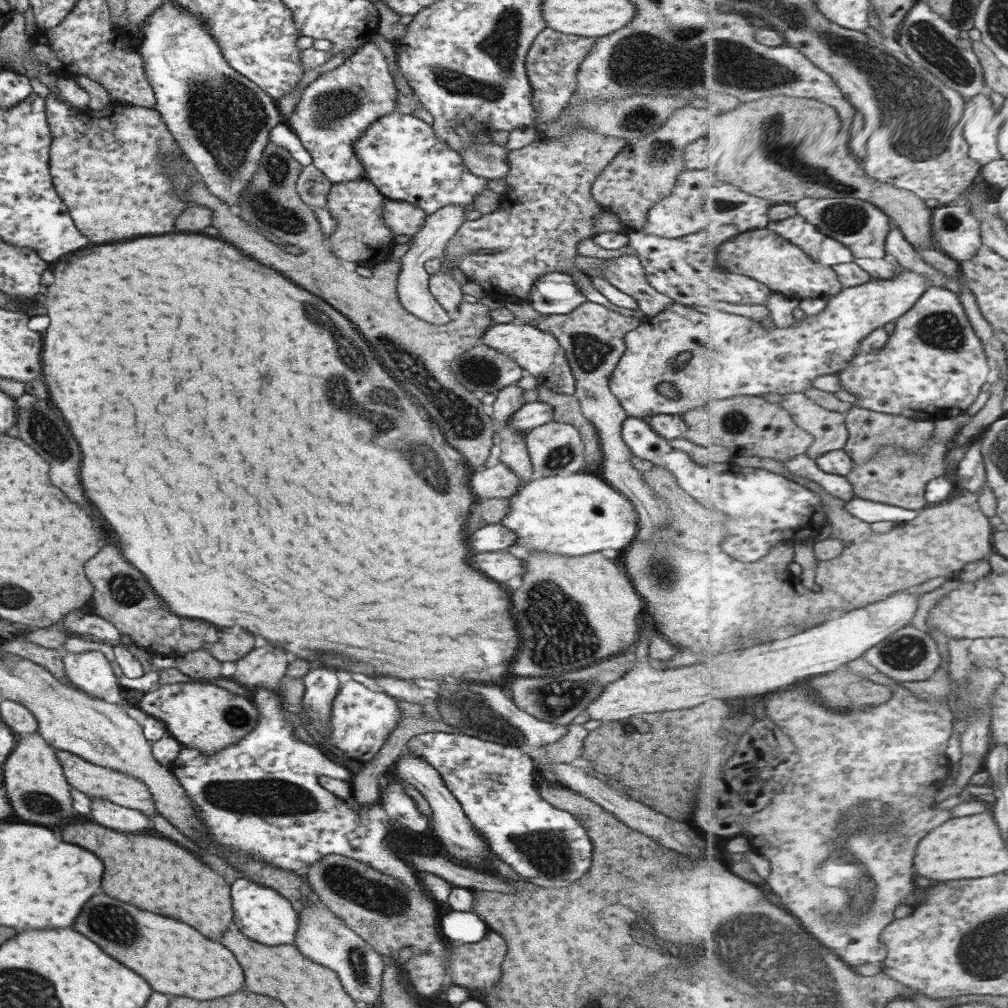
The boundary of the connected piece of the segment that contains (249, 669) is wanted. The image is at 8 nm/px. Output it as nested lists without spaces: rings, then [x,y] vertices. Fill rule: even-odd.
[[[262,646],[246,654],[242,660],[237,660],[236,664],[236,672],[231,679],[243,685],[251,694],[254,695],[259,688],[270,688],[277,695],[277,692],[285,695],[280,683],[288,666],[284,650]]]

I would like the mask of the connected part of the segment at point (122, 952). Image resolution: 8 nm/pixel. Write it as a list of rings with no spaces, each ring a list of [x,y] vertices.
[[[92,896],[82,908],[74,930],[94,940],[106,954],[138,972],[156,992],[212,1000],[236,994],[245,986],[245,976],[234,954],[218,942],[206,940],[188,924],[138,910],[110,896]]]

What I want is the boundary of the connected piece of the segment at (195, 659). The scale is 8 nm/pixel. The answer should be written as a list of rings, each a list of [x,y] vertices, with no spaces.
[[[198,649],[189,653],[175,656],[176,668],[190,676],[193,681],[213,681],[220,675],[221,662],[204,649]]]

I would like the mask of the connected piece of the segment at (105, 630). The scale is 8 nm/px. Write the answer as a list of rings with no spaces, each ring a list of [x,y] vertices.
[[[76,609],[65,616],[63,624],[70,632],[80,634],[84,640],[94,642],[116,640],[122,635],[109,620],[94,613],[85,613],[81,609]]]

